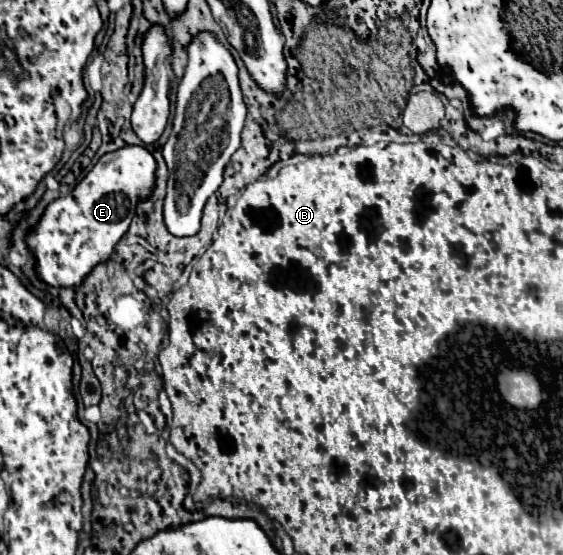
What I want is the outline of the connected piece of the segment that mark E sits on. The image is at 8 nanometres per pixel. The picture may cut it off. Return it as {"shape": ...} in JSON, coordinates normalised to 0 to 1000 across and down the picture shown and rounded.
{"shape":[[[224,261],[213,272],[188,276],[178,283],[178,290],[167,297],[167,305],[114,355],[96,359],[75,384],[71,398],[60,413],[46,420],[50,449],[57,452],[64,474],[60,488],[64,499],[85,510],[89,517],[139,517],[146,506],[163,492],[163,485],[174,474],[188,474],[206,445],[206,438],[217,431],[217,423],[227,416],[231,398],[238,391],[238,377],[245,359],[263,359],[274,341],[277,323],[277,290],[263,276],[256,261]]]}

